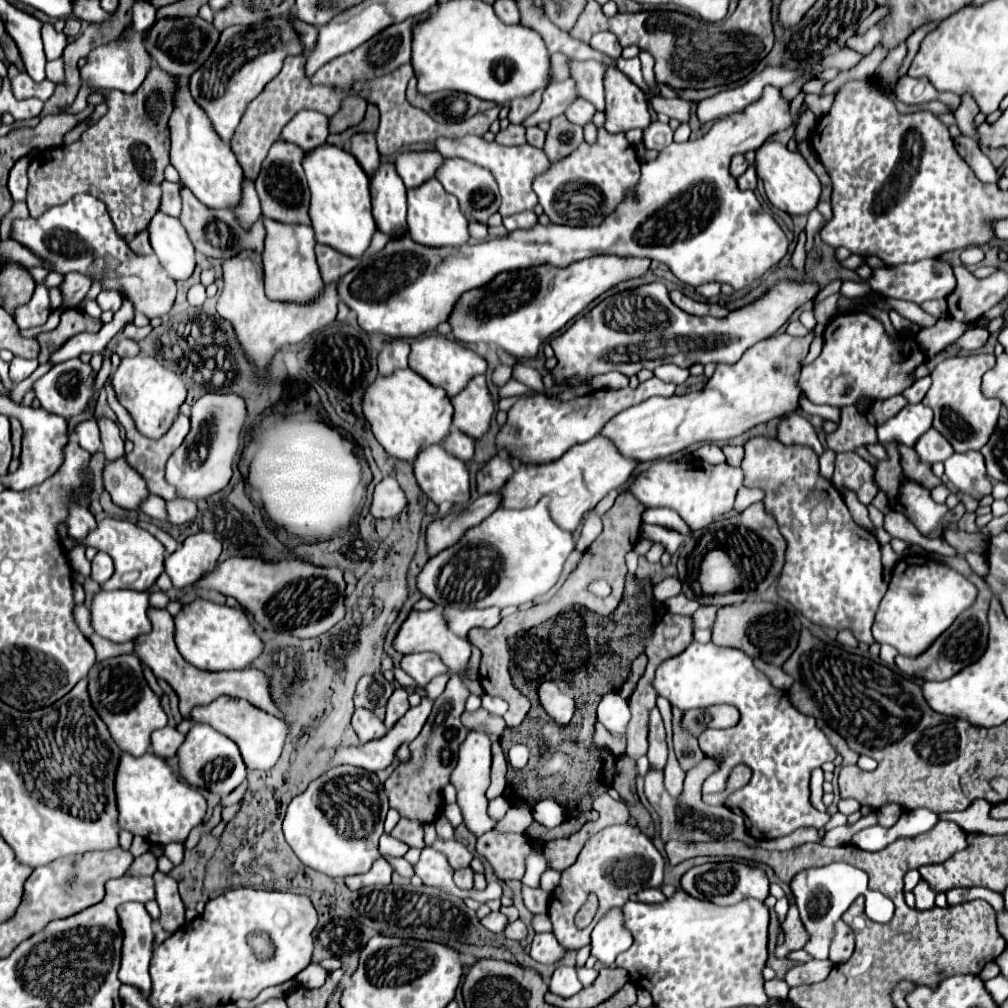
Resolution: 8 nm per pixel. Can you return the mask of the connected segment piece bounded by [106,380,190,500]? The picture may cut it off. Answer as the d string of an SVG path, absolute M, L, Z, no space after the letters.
M110 380L106 382L106 390L108 390L108 404L110 404L110 408L116 412L118 422L122 424L122 427L126 431L126 439L134 442L134 450L126 456L128 464L130 464L136 472L140 472L140 476L146 480L146 486L148 486L148 492L150 492L150 494L158 494L158 496L162 496L164 500L176 498L176 496L174 496L174 488L170 488L170 484L166 484L166 480L164 480L164 464L166 464L166 460L172 456L172 452L182 444L182 440L186 438L186 434L188 434L188 430L190 430L190 420L188 420L184 414L180 414L180 416L178 416L178 422L172 424L172 428L170 428L170 432L168 432L166 436L162 436L162 438L158 438L158 440L144 438L142 434L136 432L134 422L130 420L130 414L118 404L118 400L116 400L114 392L112 392Z

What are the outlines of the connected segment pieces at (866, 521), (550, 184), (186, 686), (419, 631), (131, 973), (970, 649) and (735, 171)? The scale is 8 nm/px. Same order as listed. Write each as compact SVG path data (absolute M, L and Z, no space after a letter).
M848 490L848 492L844 492L842 496L844 496L844 502L846 502L846 506L848 507L854 521L864 529L872 530L868 509L858 500L856 493Z
M598 128L598 138L594 144L582 142L572 154L558 162L550 162L550 168L538 174L532 182L532 190L538 196L544 214L554 224L566 226L596 226L600 224L618 202L622 202L624 192L632 188L640 178L640 162L634 146L624 138L622 132L610 134Z
M148 608L148 618L152 622L152 630L144 636L134 638L134 654L140 658L140 662L144 666L148 666L152 670L152 674L156 678L166 680L174 692L180 698L180 712L184 718L188 718L188 712L194 706L204 706L210 704L212 700L216 700L220 694L232 696L232 698L246 698L250 702L254 702L258 708L268 710L270 714L278 714L276 706L272 704L270 698L270 690L268 690L268 680L266 676L262 676L262 672L254 670L254 668L244 668L244 670L230 670L230 672L206 672L206 670L198 670L192 664L186 664L186 660L180 656L176 644L174 644L174 622L172 616L166 610L160 608Z
M432 608L428 612L410 612L406 616L406 620L402 622L396 638L392 640L392 646L398 654L416 654L416 652L434 652L440 656L440 660L450 668L450 672L458 674L462 677L466 688L470 690L470 694L476 694L476 696L482 696L484 694L484 688L482 688L479 681L469 681L466 678L466 664L468 664L468 658L470 658L470 644L458 636L454 636L446 626L446 620L442 618L440 614L440 608Z
M128 902L118 908L118 922L122 928L122 964L118 978L124 984L132 984L150 994L150 974L148 964L152 956L152 918L144 904Z
M934 556L936 560L940 560L942 564L954 568L956 572L960 572L962 576L966 576L976 588L978 588L978 596L976 596L976 602L964 610L954 622L952 626L942 632L936 642L920 656L916 658L906 658L906 656L898 656L896 658L896 666L898 670L902 670L904 674L908 676L914 676L914 678L920 678L920 680L946 680L950 676L954 676L956 672L960 672L962 668L970 666L972 662L976 662L984 650L986 650L986 640L988 640L988 620L986 620L986 614L988 614L988 604L990 604L990 598L992 598L992 592L990 588L986 588L986 582L974 574L968 566L968 562L962 558L962 556L954 556L954 558L946 558L946 556Z
M734 156L734 158L732 158L732 164L730 164L730 174L732 174L734 178L742 176L742 174L746 172L746 168L748 168L748 162L746 162L746 158L744 158L744 156Z

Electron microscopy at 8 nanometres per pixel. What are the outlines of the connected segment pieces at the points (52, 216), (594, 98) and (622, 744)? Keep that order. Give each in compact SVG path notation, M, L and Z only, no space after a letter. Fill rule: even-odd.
M78 194L62 206L54 206L40 218L14 220L10 238L32 250L40 260L52 264L52 272L66 276L68 272L82 272L94 280L108 280L102 290L114 290L128 298L136 312L148 318L164 316L176 296L176 282L166 276L156 256L134 254L126 240L116 232L106 206L90 194ZM58 230L58 232L56 232Z
M572 60L570 78L576 82L576 92L580 98L592 102L596 110L604 110L604 84L602 84L604 66L596 60Z
M598 720L594 724L592 744L594 744L594 748L598 748L602 752L608 752L608 754L614 754L614 756L624 754L624 750L626 750L626 740L618 734L612 734L610 730L606 730Z

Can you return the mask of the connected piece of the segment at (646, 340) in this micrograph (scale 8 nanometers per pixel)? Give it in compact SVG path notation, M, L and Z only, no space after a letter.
M778 280L754 302L732 310L726 318L714 318L682 312L672 304L666 286L660 282L626 290L602 300L586 316L578 318L566 332L550 340L558 360L556 368L552 370L552 378L556 384L564 384L572 378L588 382L590 378L612 370L634 376L642 368L654 370L666 362L680 368L708 362L734 364L750 346L776 334L788 322L788 318L802 304L814 300L818 292L820 288L814 280Z

